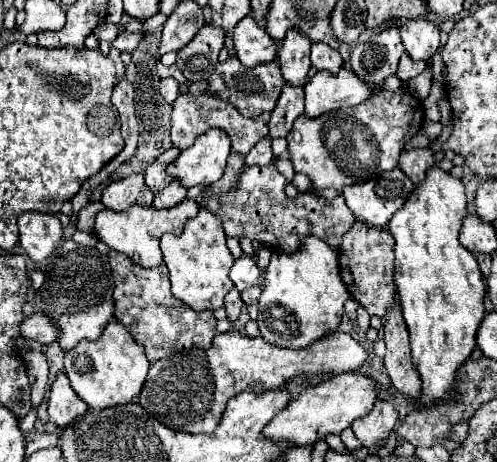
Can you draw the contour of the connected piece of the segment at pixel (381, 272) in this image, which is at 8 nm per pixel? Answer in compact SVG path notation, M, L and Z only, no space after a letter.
M355 222L353 228L343 236L339 246L341 276L349 294L369 312L369 316L383 318L395 304L395 282L393 282L393 236L387 228L375 228L363 222Z

